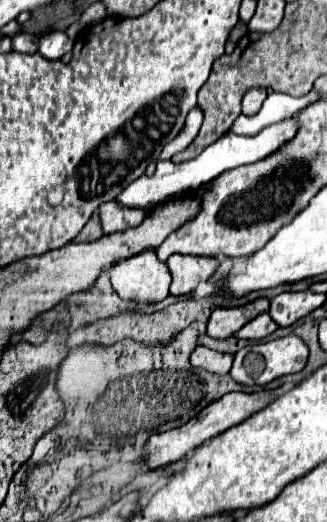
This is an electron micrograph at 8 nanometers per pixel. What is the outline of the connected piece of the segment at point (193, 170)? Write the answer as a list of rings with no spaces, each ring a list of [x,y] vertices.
[[[294,118],[272,124],[264,130],[260,130],[256,136],[238,136],[234,132],[226,132],[220,140],[210,144],[200,156],[196,156],[188,162],[174,164],[172,160],[158,160],[158,168],[156,168],[154,176],[150,176],[150,178],[140,176],[132,184],[128,184],[128,188],[124,188],[124,192],[116,200],[122,202],[128,208],[150,208],[152,204],[172,200],[176,196],[182,196],[186,192],[192,192],[192,190],[200,188],[202,184],[210,182],[212,178],[216,178],[218,174],[222,174],[230,168],[236,168],[236,166],[242,166],[242,164],[252,164],[252,162],[258,162],[258,160],[266,158],[268,154],[278,150],[286,140],[290,140],[294,134],[296,134],[296,120]]]

